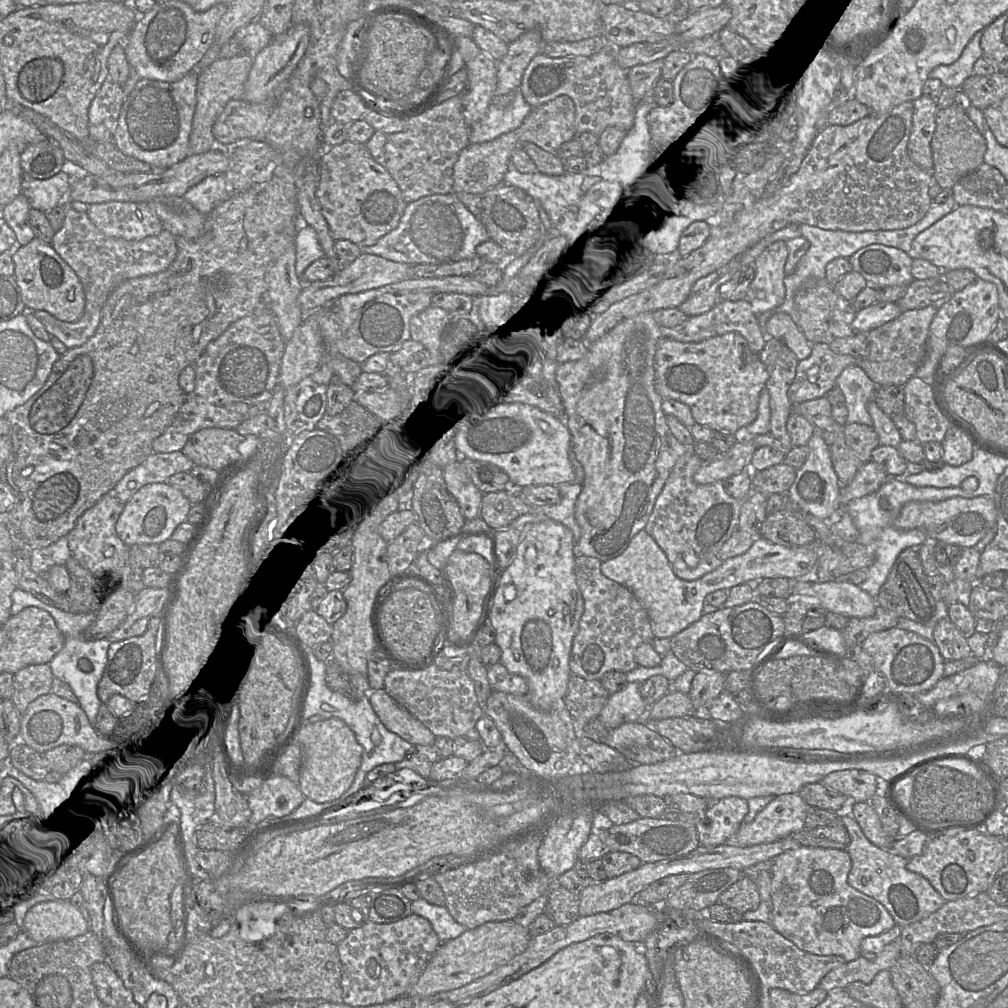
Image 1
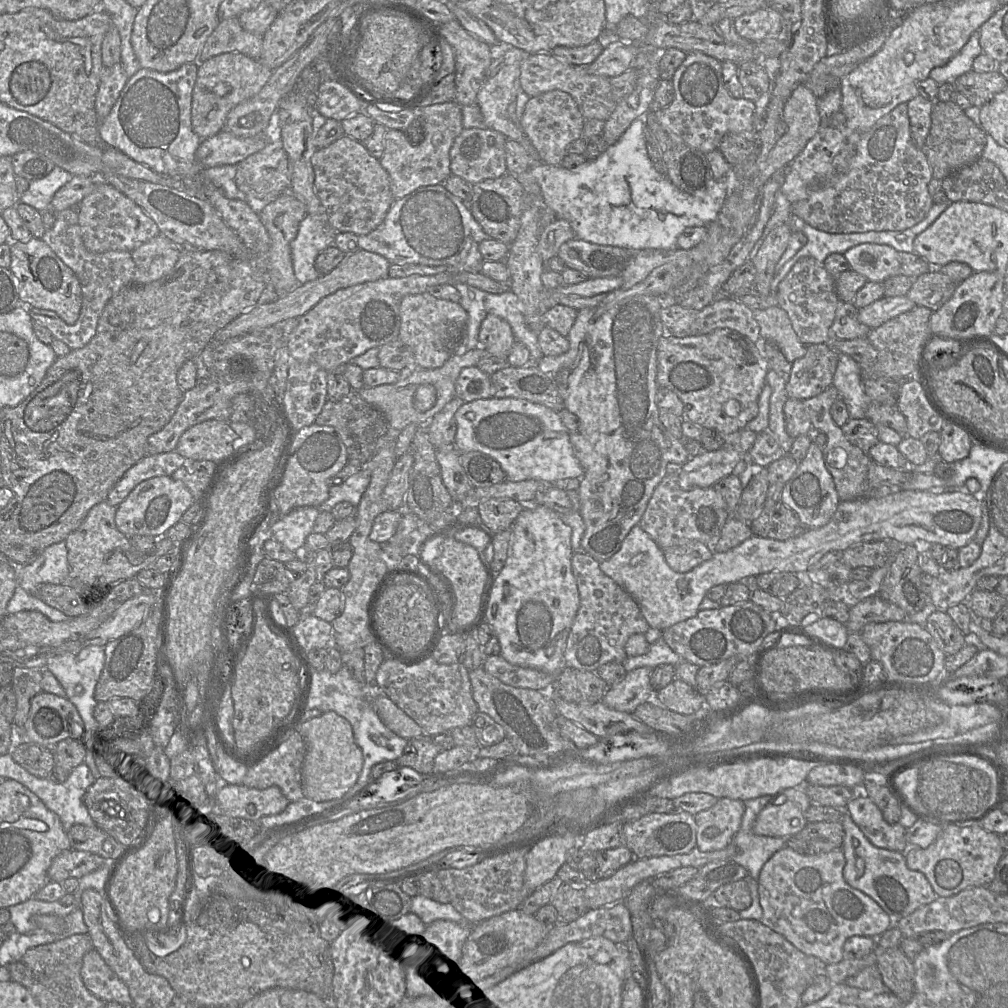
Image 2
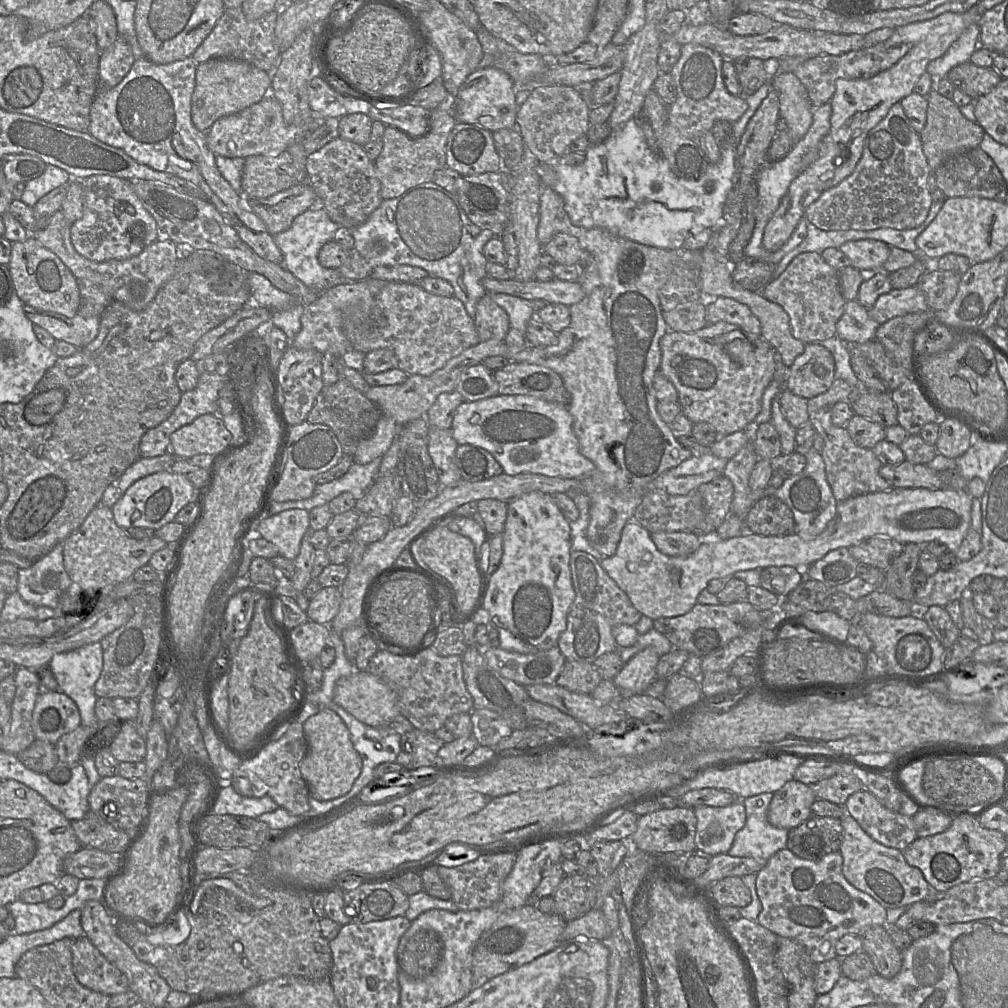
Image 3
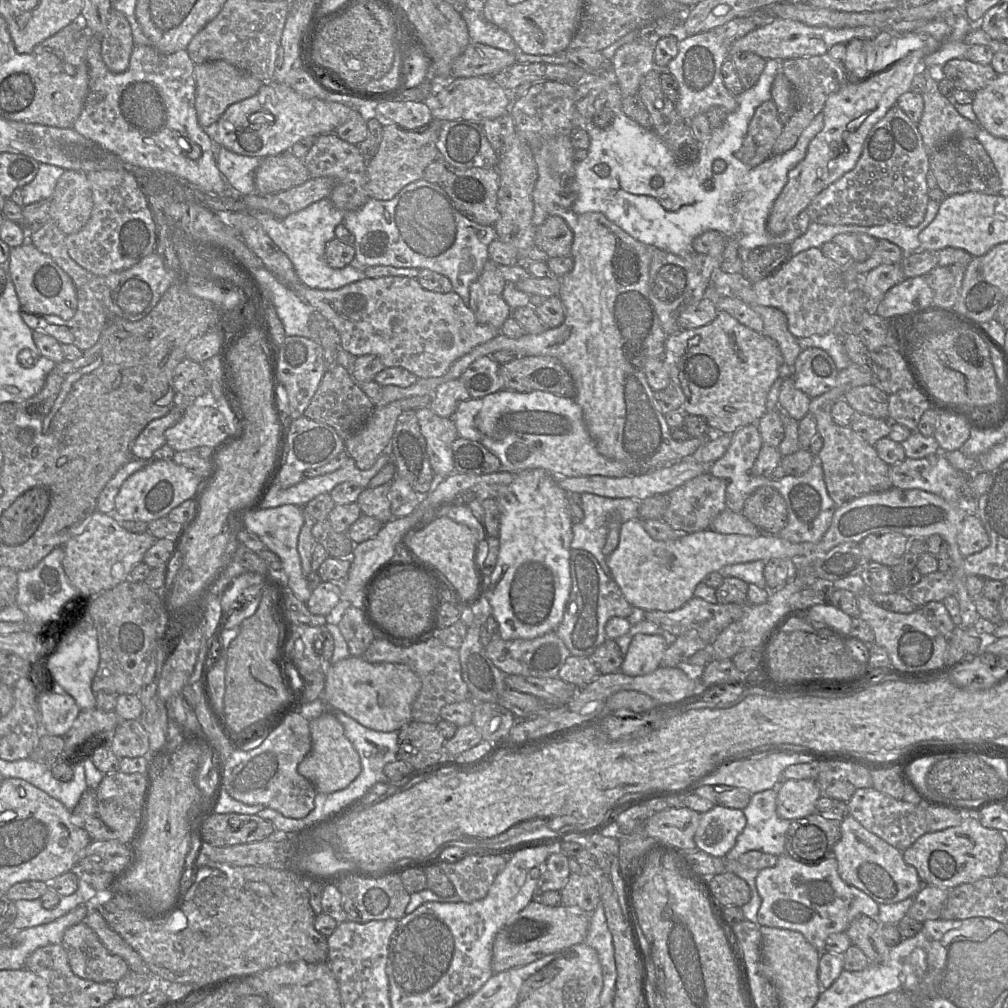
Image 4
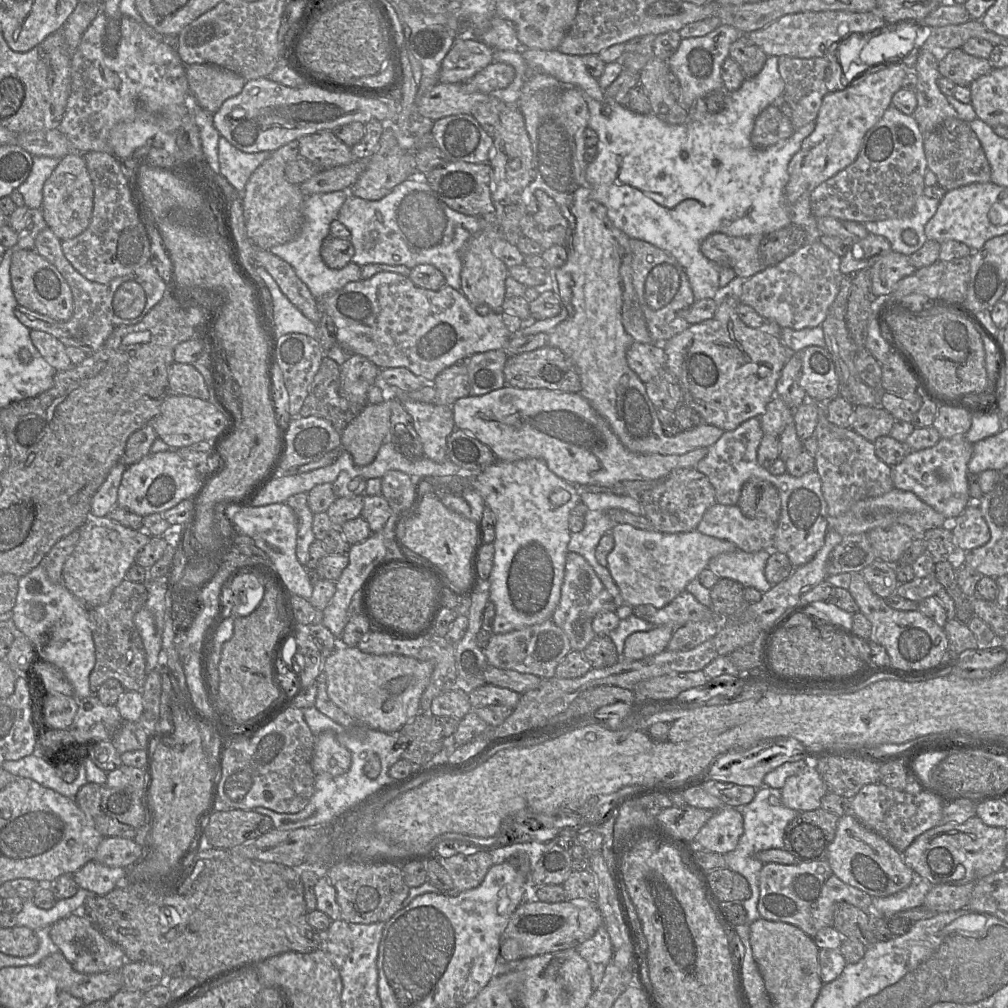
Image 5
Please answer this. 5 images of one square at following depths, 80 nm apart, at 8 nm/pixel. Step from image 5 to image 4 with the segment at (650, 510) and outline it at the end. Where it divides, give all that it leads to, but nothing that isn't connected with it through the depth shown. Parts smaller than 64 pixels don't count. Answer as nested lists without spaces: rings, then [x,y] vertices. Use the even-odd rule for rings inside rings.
[[[710,473],[701,474],[685,482],[666,493],[668,507],[662,521],[674,530],[688,533],[709,529],[712,521],[727,508],[725,503],[726,487],[724,480]]]

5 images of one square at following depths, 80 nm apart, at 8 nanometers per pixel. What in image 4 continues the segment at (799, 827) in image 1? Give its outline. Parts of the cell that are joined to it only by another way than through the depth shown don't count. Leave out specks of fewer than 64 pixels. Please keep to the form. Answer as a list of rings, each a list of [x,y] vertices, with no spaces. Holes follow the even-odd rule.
[[[789,779],[778,785],[776,811],[780,818],[791,821],[816,812],[821,791],[815,779]]]

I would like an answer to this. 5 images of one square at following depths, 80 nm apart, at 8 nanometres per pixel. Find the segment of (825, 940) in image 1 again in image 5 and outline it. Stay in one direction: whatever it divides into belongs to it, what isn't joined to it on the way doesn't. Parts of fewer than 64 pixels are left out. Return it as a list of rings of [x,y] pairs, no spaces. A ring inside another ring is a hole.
[[[827,860],[794,865],[764,864],[760,872],[759,889],[758,911],[761,918],[792,924],[811,938],[822,928],[833,926],[834,906],[838,902],[852,904],[871,916],[881,916],[875,913],[872,896],[841,881]]]

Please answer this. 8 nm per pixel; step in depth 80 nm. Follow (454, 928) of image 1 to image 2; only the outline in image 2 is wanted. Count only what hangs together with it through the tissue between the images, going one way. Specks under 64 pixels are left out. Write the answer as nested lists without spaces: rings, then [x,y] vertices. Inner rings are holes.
[[[421,894],[411,897],[409,914],[406,915],[411,915],[421,926],[427,926],[437,920],[466,922],[451,903],[439,903]]]

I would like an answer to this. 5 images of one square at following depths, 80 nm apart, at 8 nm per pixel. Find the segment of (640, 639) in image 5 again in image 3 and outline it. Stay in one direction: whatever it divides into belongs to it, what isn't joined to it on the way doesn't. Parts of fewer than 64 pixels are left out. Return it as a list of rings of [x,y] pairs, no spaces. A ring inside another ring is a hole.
[[[647,647],[623,665],[613,680],[621,690],[622,697],[644,694],[646,688],[656,679],[656,667],[660,657],[652,647]]]

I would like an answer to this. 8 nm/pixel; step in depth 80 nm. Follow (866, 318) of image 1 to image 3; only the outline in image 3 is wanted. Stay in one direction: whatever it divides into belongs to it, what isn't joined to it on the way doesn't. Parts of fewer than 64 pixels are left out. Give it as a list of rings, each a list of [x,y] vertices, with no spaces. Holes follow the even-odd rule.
[[[912,286],[880,295],[868,314],[881,325],[897,316],[924,311],[930,311],[926,297],[917,286]]]

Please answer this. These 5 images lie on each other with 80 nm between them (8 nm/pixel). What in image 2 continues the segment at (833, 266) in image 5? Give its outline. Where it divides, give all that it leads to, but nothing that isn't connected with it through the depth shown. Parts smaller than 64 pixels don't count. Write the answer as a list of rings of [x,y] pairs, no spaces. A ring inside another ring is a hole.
[[[803,257],[793,265],[778,285],[775,294],[778,306],[787,312],[795,333],[806,346],[832,341],[831,326],[840,302],[835,280],[835,277],[826,270],[824,263],[818,262],[813,257]]]

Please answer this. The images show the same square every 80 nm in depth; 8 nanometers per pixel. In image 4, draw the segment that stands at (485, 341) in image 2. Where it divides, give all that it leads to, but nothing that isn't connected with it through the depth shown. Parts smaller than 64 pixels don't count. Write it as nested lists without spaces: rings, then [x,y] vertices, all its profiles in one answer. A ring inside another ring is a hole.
[[[489,261],[470,285],[468,305],[480,323],[501,329],[505,320],[512,315],[512,309],[502,296],[505,284],[499,265]]]

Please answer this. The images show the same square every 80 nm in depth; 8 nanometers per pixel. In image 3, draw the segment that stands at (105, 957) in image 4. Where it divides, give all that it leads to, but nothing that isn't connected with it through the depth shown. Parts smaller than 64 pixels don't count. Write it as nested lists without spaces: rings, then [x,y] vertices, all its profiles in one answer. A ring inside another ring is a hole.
[[[83,935],[72,945],[72,966],[78,982],[96,992],[112,996],[129,990],[127,977]]]

